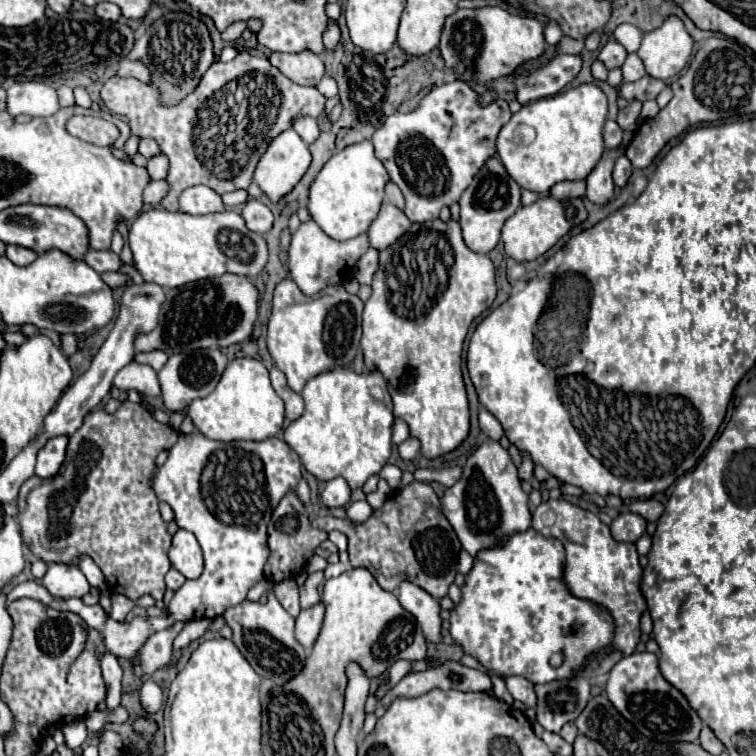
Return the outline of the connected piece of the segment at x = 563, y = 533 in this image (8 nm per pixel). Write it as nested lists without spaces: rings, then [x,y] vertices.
[[[549,498],[541,502],[531,512],[531,526],[541,532],[543,536],[557,536],[565,544],[567,552],[567,566],[565,566],[565,582],[575,596],[585,600],[593,600],[605,606],[611,616],[615,618],[615,638],[613,644],[601,652],[599,656],[609,654],[613,648],[621,650],[629,656],[639,642],[639,618],[645,612],[645,596],[641,592],[641,564],[639,554],[633,542],[617,542],[613,540],[609,526],[603,524],[593,512],[573,506],[563,498]]]

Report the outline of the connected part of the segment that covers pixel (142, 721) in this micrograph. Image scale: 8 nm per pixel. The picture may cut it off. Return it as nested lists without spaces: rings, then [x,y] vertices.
[[[139,716],[137,720],[135,720],[135,724],[133,724],[133,730],[135,732],[139,732],[139,734],[145,734],[147,738],[151,738],[153,736],[153,732],[155,732],[155,722],[153,720],[149,720],[149,718],[143,718],[143,716]]]

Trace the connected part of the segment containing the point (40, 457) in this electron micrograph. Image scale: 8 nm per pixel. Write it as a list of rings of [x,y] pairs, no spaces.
[[[57,436],[57,438],[49,440],[49,444],[45,444],[45,448],[37,454],[35,476],[39,476],[39,478],[53,478],[59,472],[61,462],[65,458],[67,440],[69,440],[67,436]]]

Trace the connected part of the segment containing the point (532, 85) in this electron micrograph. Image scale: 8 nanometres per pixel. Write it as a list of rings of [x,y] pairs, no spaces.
[[[557,54],[547,64],[515,74],[515,88],[517,88],[517,101],[521,105],[539,98],[555,96],[569,84],[577,72],[581,70],[581,58],[569,54]]]

